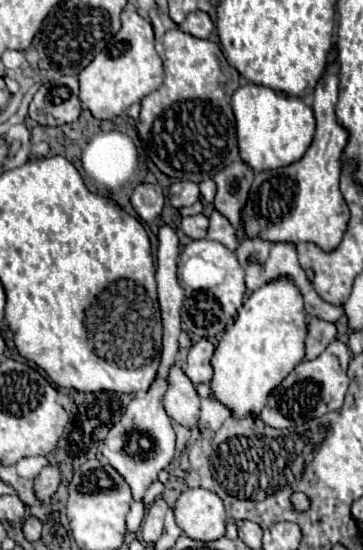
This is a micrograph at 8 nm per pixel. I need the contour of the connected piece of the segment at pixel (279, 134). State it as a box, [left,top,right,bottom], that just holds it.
[232,84,316,172]

